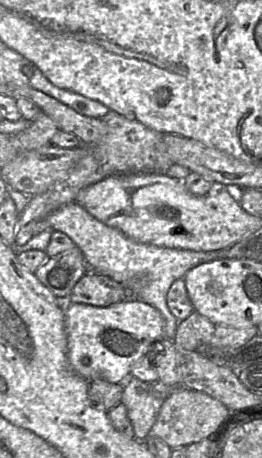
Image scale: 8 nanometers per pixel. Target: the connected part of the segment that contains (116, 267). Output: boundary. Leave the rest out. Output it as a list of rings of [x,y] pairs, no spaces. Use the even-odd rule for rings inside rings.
[[[73,202],[60,207],[46,219],[54,231],[65,233],[78,246],[87,262],[88,269],[109,276],[118,283],[126,284],[138,274],[146,274],[150,283],[139,291],[138,300],[156,308],[163,319],[163,338],[173,340],[178,320],[167,307],[166,296],[172,283],[182,279],[195,266],[217,259],[217,250],[192,251],[158,247],[139,243],[127,237],[119,229],[100,222],[79,204]]]

